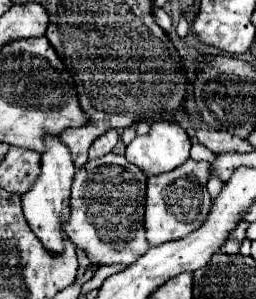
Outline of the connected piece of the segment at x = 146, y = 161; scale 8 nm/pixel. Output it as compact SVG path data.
M157 120L151 130L137 136L125 150L125 158L137 164L147 176L171 172L189 160L191 140L177 122Z

